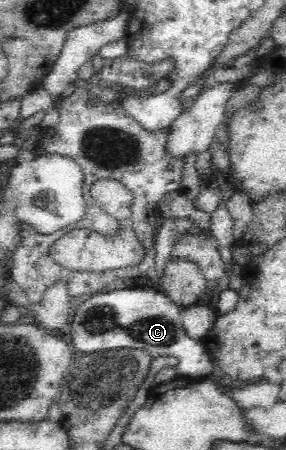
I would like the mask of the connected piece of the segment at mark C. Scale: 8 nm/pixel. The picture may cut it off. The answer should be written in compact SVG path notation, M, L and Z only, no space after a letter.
M153 287L117 289L86 296L71 318L74 353L91 354L107 349L139 349L150 357L173 356L178 359L177 374L193 380L212 378L213 357L202 340L193 340L182 325L182 311Z

